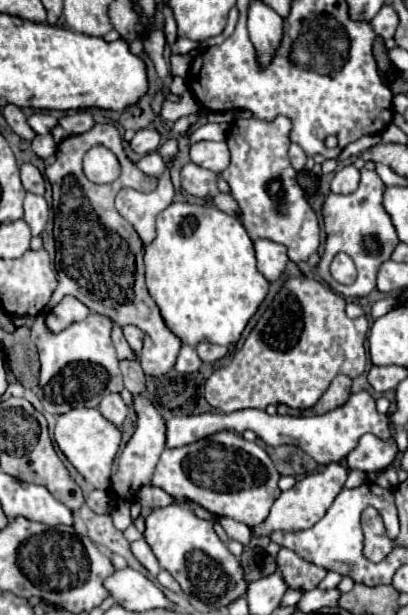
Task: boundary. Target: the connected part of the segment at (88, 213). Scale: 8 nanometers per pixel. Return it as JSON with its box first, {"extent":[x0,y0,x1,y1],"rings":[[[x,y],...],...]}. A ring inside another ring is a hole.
{"extent":[45,125,181,377],"rings":[[[95,125],[91,131],[63,139],[57,145],[57,159],[45,169],[45,177],[53,187],[53,211],[55,211],[55,271],[59,285],[47,305],[55,307],[65,295],[75,295],[91,311],[101,313],[115,323],[137,325],[145,333],[141,350],[141,367],[145,373],[159,377],[165,375],[181,351],[181,339],[163,323],[157,303],[151,299],[145,285],[145,265],[143,265],[143,241],[137,231],[115,211],[113,199],[123,187],[131,187],[149,193],[157,187],[155,177],[143,175],[123,153],[119,131],[113,125]],[[105,145],[115,153],[121,165],[121,175],[109,185],[95,185],[87,181],[81,161],[83,155],[95,147]]]}

